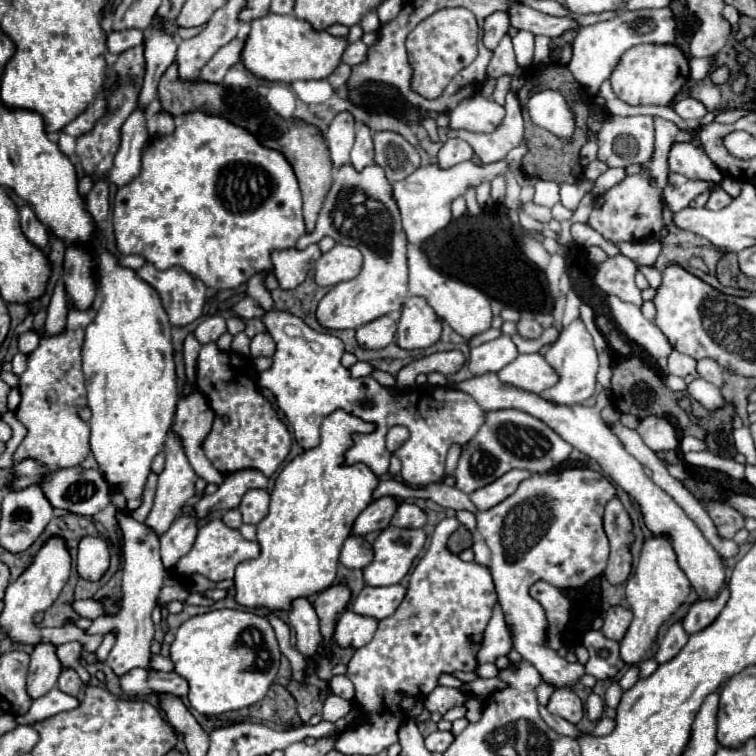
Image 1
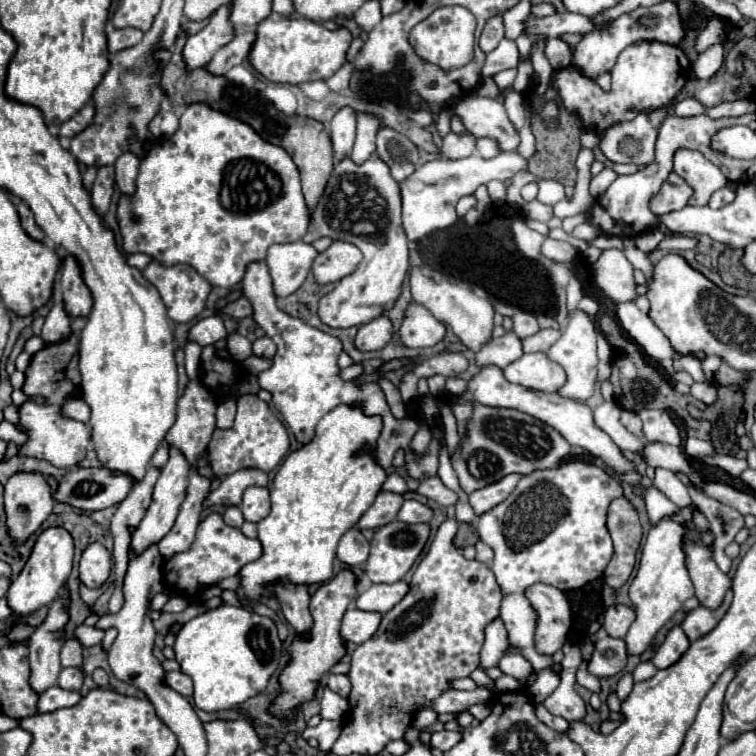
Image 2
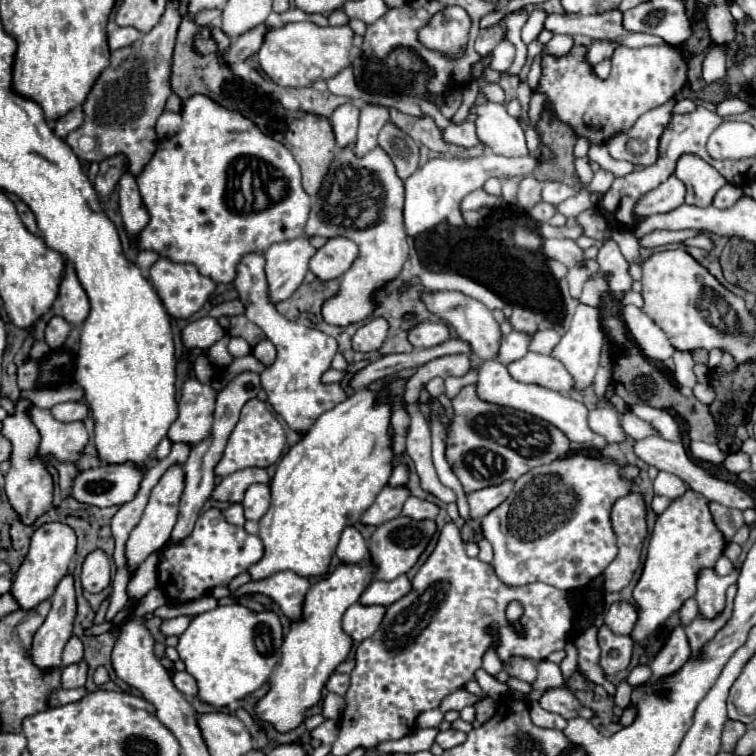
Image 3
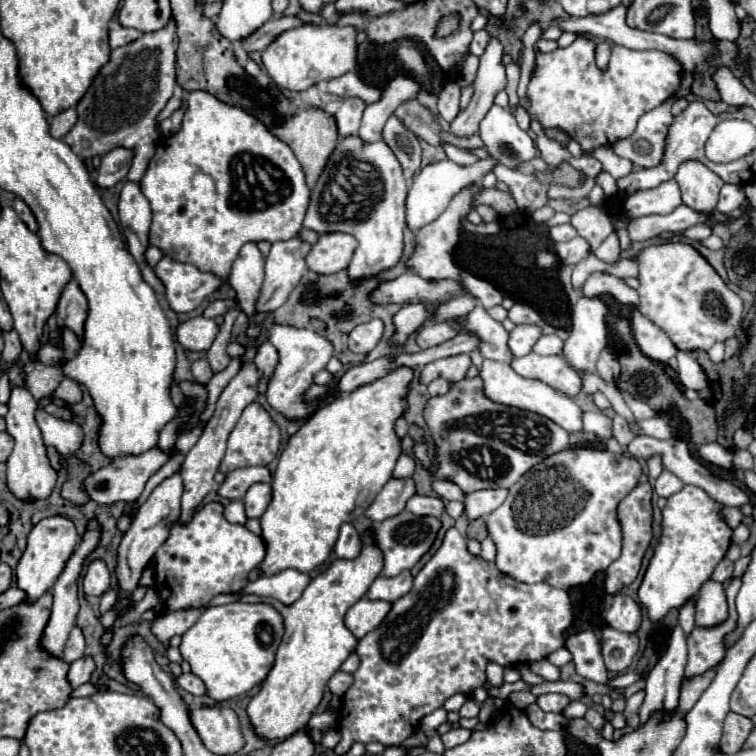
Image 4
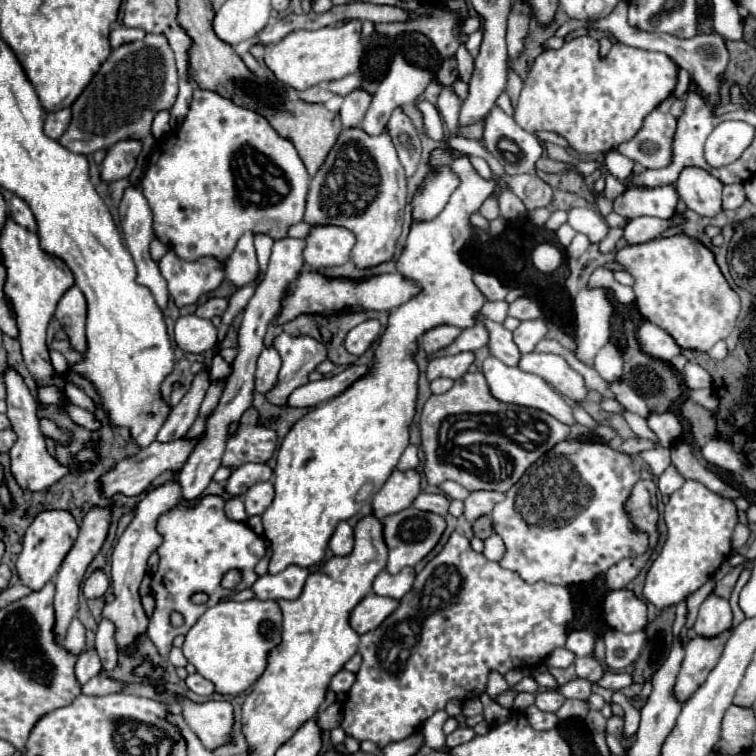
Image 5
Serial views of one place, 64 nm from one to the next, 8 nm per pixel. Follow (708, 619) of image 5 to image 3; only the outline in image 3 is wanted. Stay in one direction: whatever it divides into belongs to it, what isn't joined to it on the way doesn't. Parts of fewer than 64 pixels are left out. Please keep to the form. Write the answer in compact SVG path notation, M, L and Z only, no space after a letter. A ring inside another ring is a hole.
M702 568L698 572L698 580L696 580L696 602L700 612L706 612L706 616L716 616L718 612L722 612L724 602L726 602L726 588L730 584L736 582L740 570L734 570L728 576L718 576L714 572L714 568Z

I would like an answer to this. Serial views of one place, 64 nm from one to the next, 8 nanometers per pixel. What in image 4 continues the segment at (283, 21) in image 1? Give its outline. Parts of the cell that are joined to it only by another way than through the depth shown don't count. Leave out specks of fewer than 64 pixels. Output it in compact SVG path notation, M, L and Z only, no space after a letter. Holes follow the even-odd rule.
M302 24L276 36L262 52L262 64L280 88L308 90L320 80L338 78L356 68L356 28L352 26L314 26Z

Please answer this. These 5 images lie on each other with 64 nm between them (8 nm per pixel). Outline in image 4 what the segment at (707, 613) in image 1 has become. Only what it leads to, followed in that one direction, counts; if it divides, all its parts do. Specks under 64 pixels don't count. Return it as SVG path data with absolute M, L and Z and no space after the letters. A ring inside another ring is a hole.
M734 578L728 588L726 588L726 596L728 596L728 618L712 628L702 628L702 626L694 626L694 630L688 634L688 666L684 676L696 676L706 672L708 668L716 666L722 656L724 656L724 636L728 632L732 632L736 628L736 608L734 608L734 598L740 590L742 580Z

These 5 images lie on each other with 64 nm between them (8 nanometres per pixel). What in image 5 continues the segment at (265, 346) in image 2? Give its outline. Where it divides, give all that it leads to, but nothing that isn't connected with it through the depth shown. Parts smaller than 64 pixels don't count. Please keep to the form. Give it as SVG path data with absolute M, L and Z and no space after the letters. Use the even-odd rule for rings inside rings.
M268 346L262 350L258 356L258 370L256 370L256 392L266 394L272 386L274 380L278 380L278 368L282 366L282 360L278 356L278 350Z

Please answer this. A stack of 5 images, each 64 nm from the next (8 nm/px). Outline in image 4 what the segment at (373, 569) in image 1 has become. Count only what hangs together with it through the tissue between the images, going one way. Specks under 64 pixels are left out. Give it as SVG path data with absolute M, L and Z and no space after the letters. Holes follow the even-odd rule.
M400 512L398 516L392 516L390 520L378 522L376 524L376 532L374 532L374 540L376 546L382 550L384 554L384 568L382 568L382 576L398 576L404 570L410 570L432 546L436 532L440 530L440 520L432 518L432 516L414 516L410 512Z

